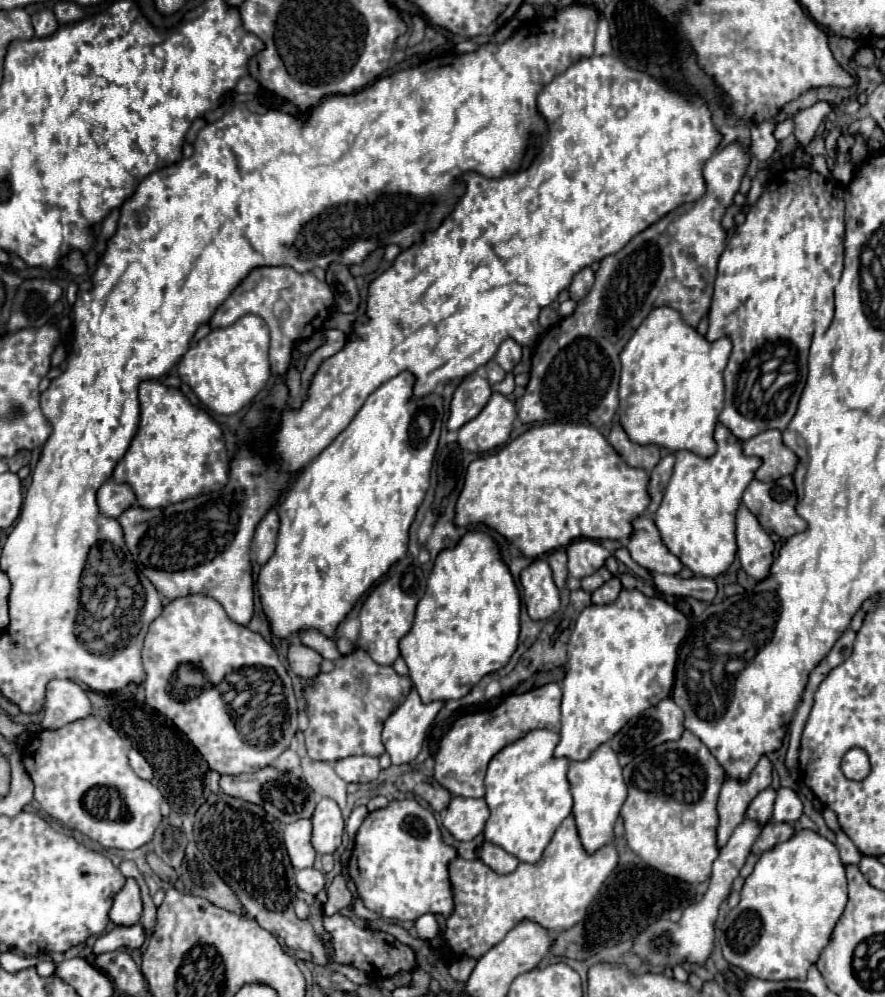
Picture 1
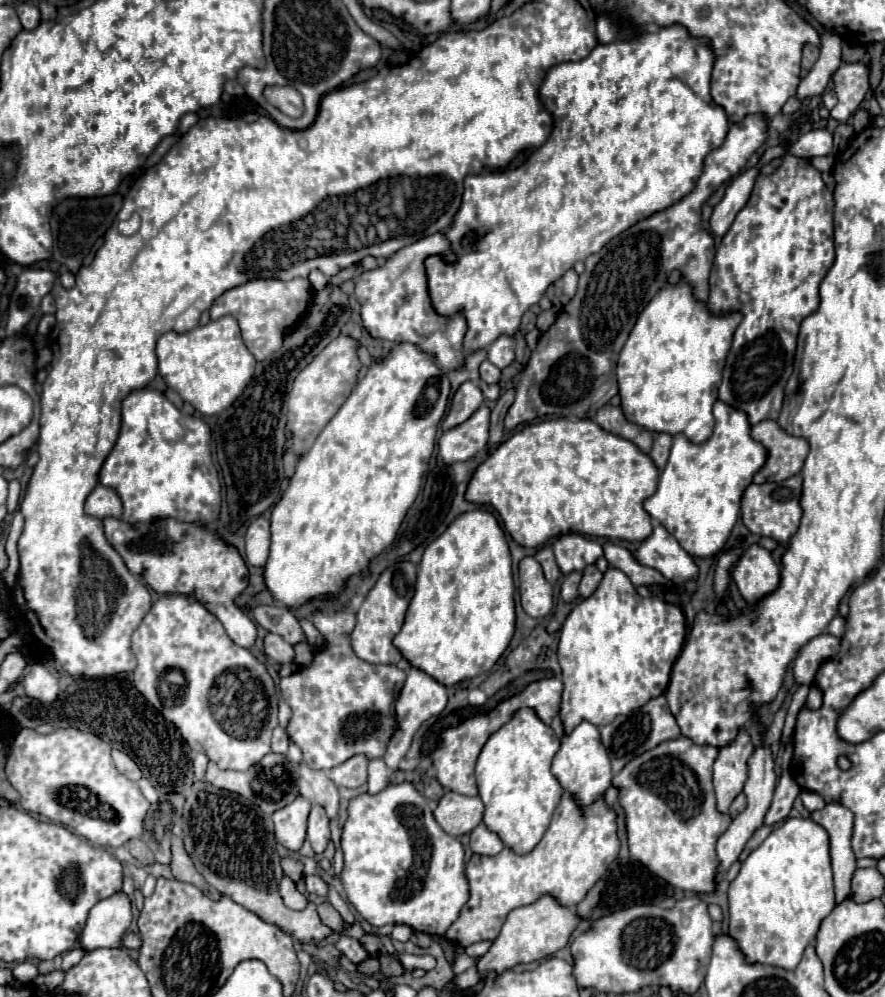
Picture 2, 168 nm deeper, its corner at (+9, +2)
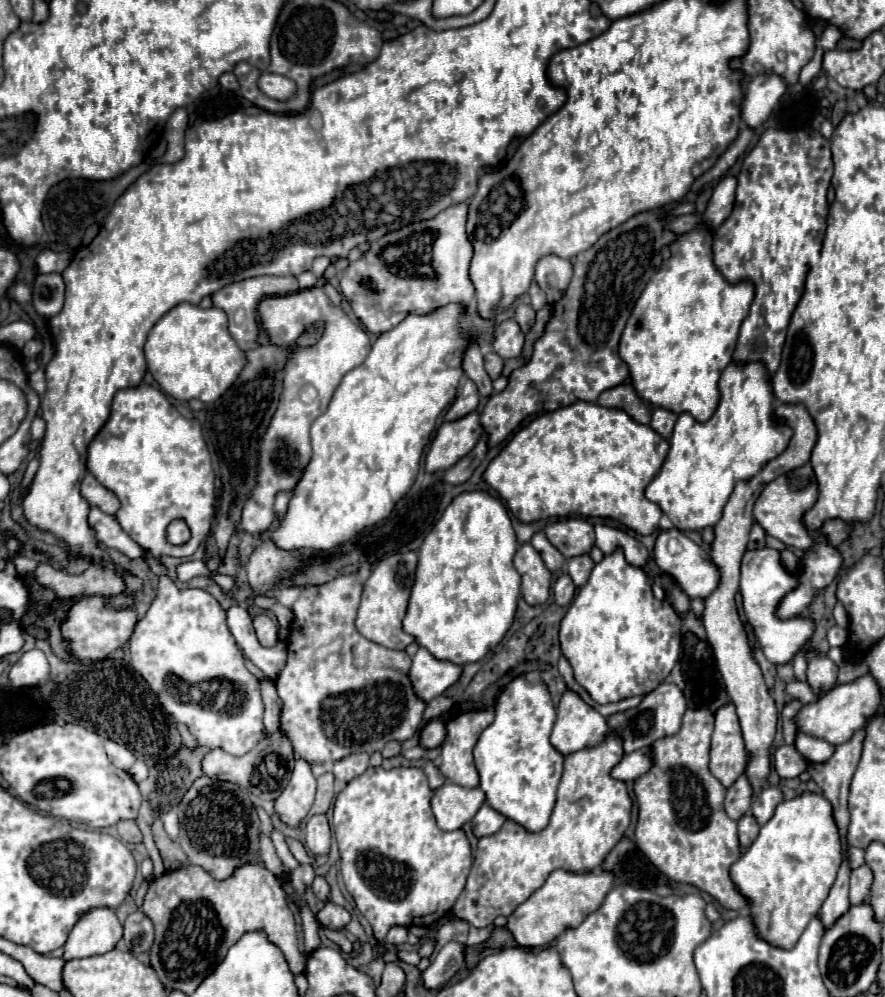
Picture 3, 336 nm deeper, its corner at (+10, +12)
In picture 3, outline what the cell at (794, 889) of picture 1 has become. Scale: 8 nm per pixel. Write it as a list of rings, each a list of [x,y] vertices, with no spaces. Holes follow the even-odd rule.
[[[804,792],[794,800],[784,800],[782,804],[778,804],[774,816],[760,828],[760,834],[754,840],[754,844],[730,868],[732,882],[736,884],[738,892],[748,900],[754,932],[762,940],[768,940],[768,944],[774,944],[784,950],[792,948],[802,936],[808,922],[822,908],[836,880],[840,860],[842,860],[842,848],[840,848],[838,828],[832,818],[832,806],[822,794]]]

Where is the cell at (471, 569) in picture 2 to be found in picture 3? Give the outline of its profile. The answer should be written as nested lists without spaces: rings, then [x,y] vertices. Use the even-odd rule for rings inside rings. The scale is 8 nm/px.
[[[464,492],[456,496],[418,550],[416,580],[402,630],[414,636],[414,640],[438,660],[458,666],[482,660],[504,638],[516,614],[520,596],[520,574],[512,566],[516,548],[510,516],[498,498],[488,492]]]

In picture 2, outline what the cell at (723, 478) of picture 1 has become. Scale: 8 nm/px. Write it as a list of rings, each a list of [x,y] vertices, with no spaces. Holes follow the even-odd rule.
[[[715,402],[715,428],[709,440],[693,444],[683,434],[673,438],[671,456],[659,476],[657,492],[645,500],[645,510],[677,538],[691,556],[717,556],[739,518],[741,496],[767,458],[765,446],[751,438],[751,424],[743,410]]]

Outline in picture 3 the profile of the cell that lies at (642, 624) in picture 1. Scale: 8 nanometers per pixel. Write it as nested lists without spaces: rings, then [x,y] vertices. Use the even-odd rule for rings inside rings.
[[[616,550],[594,566],[588,582],[572,600],[560,622],[560,648],[574,670],[576,682],[592,696],[592,700],[596,704],[610,704],[630,696],[644,696],[664,682],[680,656],[680,630],[682,618],[670,602],[654,598],[652,588],[646,584],[646,574],[640,568],[630,566],[622,550]]]

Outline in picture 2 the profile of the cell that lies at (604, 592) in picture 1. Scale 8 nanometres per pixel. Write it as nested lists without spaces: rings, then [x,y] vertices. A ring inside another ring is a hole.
[[[591,564],[591,566],[585,566],[583,578],[581,578],[581,584],[579,584],[579,594],[581,594],[583,598],[589,598],[589,596],[595,592],[595,588],[599,586],[601,578],[603,578],[603,574],[601,574],[593,564]]]

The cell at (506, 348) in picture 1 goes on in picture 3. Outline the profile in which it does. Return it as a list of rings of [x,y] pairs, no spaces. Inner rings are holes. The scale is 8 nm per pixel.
[[[510,318],[510,320],[504,320],[496,326],[496,334],[494,334],[494,342],[492,342],[492,350],[502,356],[504,360],[506,358],[514,358],[522,352],[522,346],[524,346],[524,334],[522,330],[518,328],[518,324]]]

